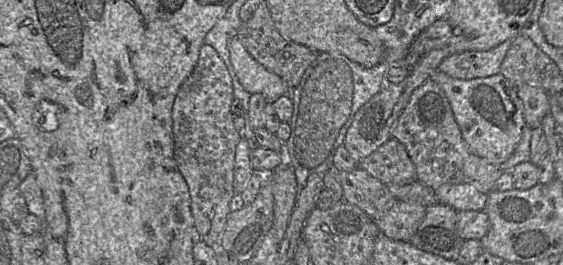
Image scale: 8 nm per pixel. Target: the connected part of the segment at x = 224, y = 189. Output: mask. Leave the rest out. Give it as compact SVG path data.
M203 43L197 63L180 86L172 107L174 159L190 195L194 225L204 241L218 247L234 202L234 159L240 140L230 112L234 99L230 74L216 50Z

